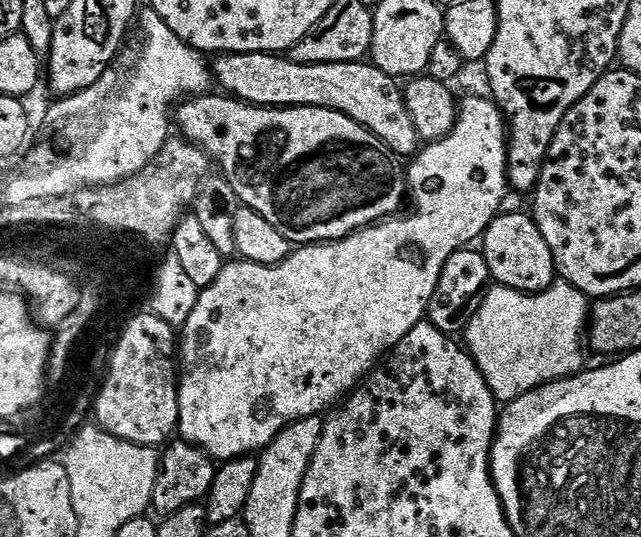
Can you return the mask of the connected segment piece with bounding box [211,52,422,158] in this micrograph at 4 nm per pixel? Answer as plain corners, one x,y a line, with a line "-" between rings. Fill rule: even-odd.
229,52
217,55
215,60
211,65
215,83
245,104
261,108
329,108
370,130
394,156
411,158
421,147
414,118
406,110
401,81
387,76
371,62
299,64
271,52

